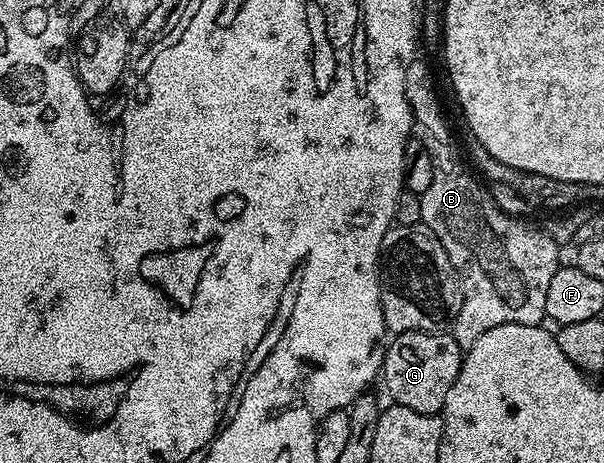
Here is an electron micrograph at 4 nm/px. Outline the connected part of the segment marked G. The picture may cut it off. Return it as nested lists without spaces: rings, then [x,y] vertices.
[[[447,331],[396,333],[390,341],[383,355],[381,370],[381,385],[383,381],[390,400],[401,407],[409,407],[409,411],[438,414],[449,395],[449,387],[453,387],[461,371],[464,346],[455,342],[454,336]]]

